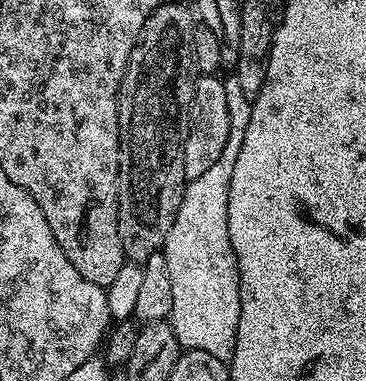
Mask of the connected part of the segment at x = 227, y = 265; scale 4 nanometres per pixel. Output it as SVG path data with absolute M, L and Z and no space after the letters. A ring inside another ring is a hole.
M234 74L225 75L223 81L226 110L230 116L226 146L222 146L222 154L218 154L210 170L185 183L184 197L178 206L174 226L170 226L170 234L166 234L164 239L162 253L173 295L170 323L181 349L206 350L206 354L214 354L214 358L228 362L236 349L240 317L240 271L230 246L228 199L234 162L238 158L238 150L242 150L246 126L250 126L252 101L246 98Z

